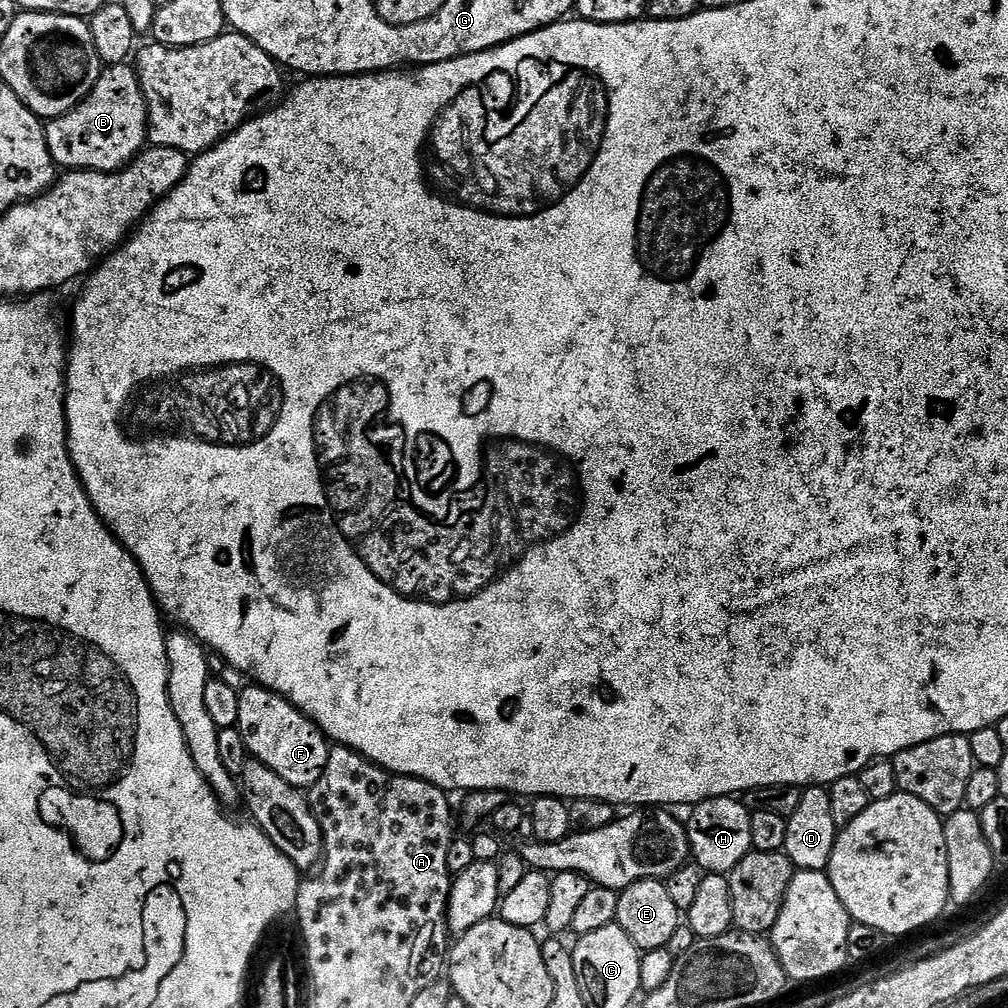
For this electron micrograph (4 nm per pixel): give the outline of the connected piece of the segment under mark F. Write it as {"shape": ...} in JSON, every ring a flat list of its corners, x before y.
{"shape":[[257,684,247,686,248,688,242,688,239,691,238,722,236,725,246,742,249,757,270,766,270,770,274,770,274,774,278,774,278,778,290,782,290,786,301,790,313,788,318,782,318,778,322,778,322,770,326,770,330,747,328,737,300,708,294,707,288,697,280,696,278,693]]}

